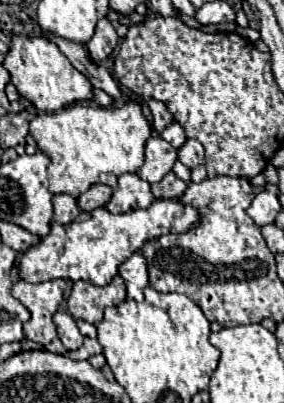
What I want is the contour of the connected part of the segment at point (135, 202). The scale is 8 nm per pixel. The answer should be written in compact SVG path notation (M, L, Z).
M125 173L119 177L119 187L111 201L105 205L111 213L125 213L131 209L143 209L155 201L151 185L137 173Z

